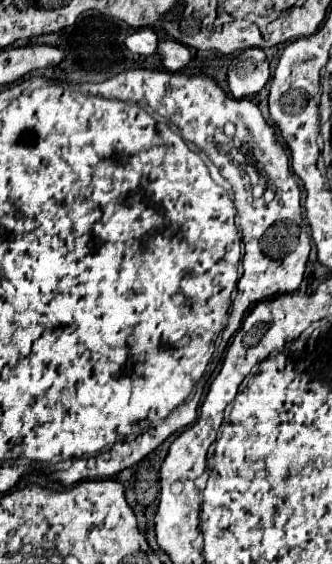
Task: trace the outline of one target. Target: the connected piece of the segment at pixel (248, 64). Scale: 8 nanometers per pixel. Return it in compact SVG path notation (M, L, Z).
M246 49L238 53L228 67L228 87L236 99L258 93L268 79L270 69L262 49Z

